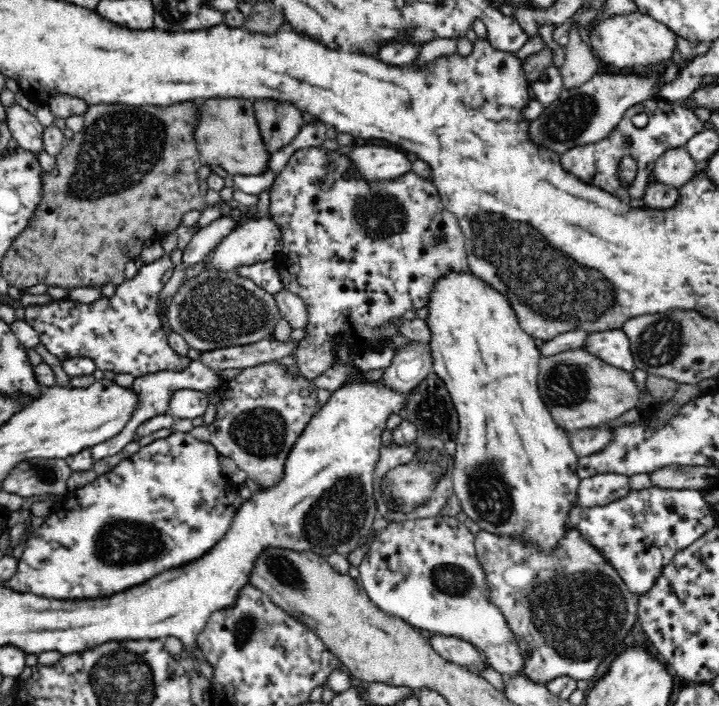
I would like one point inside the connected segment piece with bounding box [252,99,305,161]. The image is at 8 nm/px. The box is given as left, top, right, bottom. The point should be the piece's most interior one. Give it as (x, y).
(279, 122)

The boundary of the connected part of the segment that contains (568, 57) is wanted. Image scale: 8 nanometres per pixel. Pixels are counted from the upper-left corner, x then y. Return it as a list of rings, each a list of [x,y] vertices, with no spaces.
[[[580,29],[570,30],[569,42],[565,49],[564,63],[559,67],[565,89],[576,88],[588,82],[598,74],[598,59],[592,54],[592,49],[582,41]]]

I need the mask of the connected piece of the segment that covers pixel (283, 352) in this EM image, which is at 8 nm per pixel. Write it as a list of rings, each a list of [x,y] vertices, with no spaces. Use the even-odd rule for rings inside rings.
[[[268,337],[244,346],[229,346],[201,352],[199,361],[217,371],[226,368],[246,369],[290,356],[297,342],[284,342]]]

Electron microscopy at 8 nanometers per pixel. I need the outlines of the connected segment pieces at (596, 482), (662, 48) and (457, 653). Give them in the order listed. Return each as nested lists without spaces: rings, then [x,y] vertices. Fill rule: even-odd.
[[[596,474],[580,480],[577,500],[586,508],[602,506],[624,498],[631,491],[629,478],[624,474]]]
[[[638,10],[635,13],[614,15],[605,19],[594,30],[590,30],[590,41],[594,53],[616,68],[662,64],[672,59],[677,50],[677,36],[673,30],[647,14],[640,14]]]
[[[432,634],[429,641],[444,661],[467,668],[478,675],[485,666],[484,657],[475,649],[475,646],[464,642],[461,638]]]

